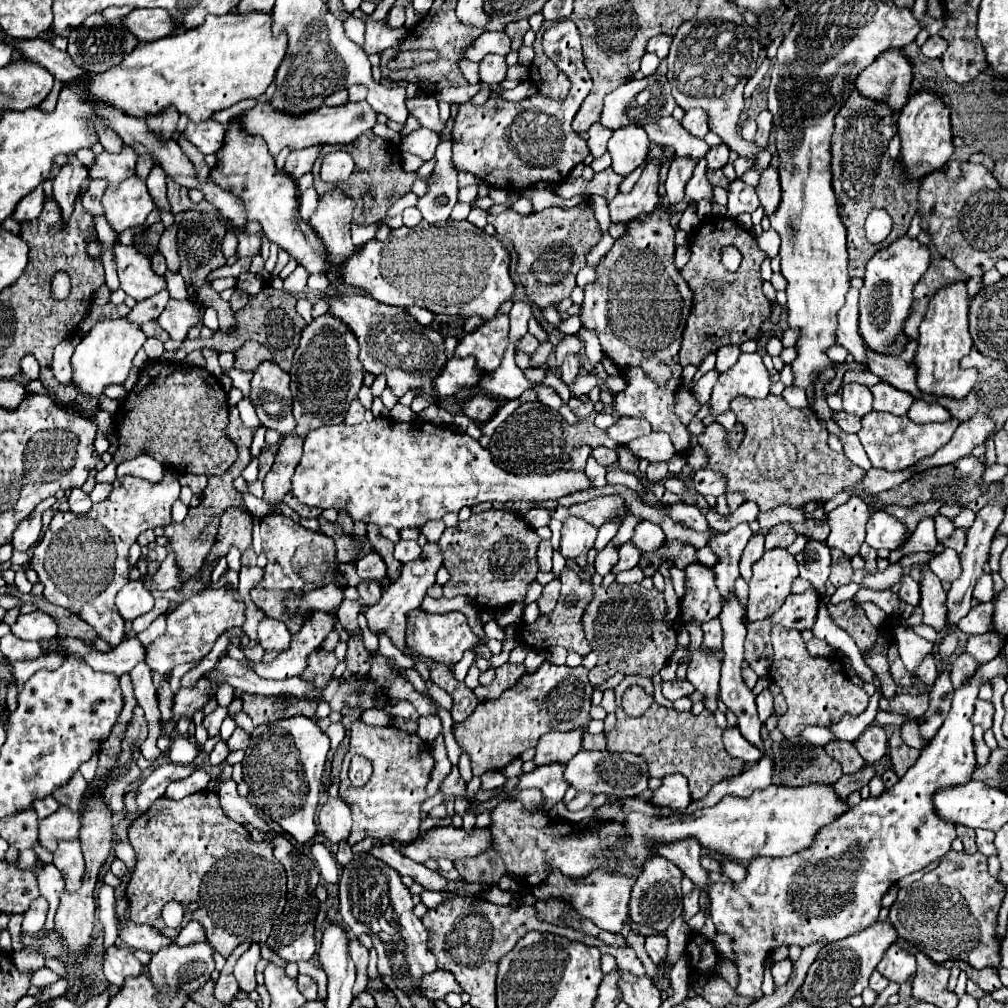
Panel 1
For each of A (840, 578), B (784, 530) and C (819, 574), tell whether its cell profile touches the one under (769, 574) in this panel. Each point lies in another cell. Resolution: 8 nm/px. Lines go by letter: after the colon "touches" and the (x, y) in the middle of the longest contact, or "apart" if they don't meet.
A: apart
B: touches (777, 547)
C: touches (798, 565)

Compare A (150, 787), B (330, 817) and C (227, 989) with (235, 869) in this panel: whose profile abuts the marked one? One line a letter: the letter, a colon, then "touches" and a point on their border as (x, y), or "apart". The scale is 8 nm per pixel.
A: touches (150, 806)
B: apart
C: touches (236, 947)

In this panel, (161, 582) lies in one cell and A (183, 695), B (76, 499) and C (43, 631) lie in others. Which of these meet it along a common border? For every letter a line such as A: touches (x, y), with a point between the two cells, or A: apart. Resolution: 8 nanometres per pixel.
A: apart
B: apart
C: apart

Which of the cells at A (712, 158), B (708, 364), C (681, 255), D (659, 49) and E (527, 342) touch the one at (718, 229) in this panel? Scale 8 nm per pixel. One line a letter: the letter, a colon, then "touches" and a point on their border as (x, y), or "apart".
A: apart
B: touches (706, 356)
C: touches (689, 259)
D: apart
E: apart

